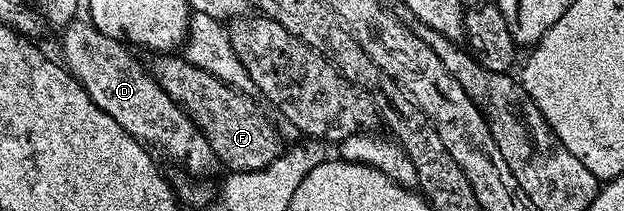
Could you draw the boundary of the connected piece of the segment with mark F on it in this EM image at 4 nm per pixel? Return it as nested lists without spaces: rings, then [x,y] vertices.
[[[160,53],[150,63],[152,76],[180,104],[210,141],[217,162],[229,172],[256,172],[272,164],[283,152],[280,137],[269,119],[243,90],[235,89],[210,72],[190,64],[183,56]]]

